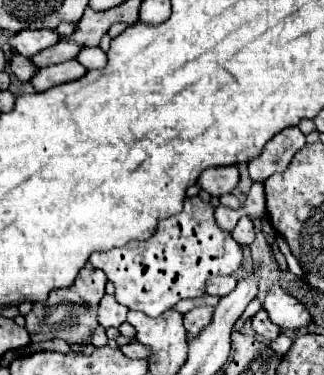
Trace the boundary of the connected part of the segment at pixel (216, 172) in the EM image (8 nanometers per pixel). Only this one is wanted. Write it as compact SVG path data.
M234 165L206 169L200 175L200 179L198 179L196 185L202 191L210 193L210 197L222 197L222 195L230 193L238 185L238 169Z

